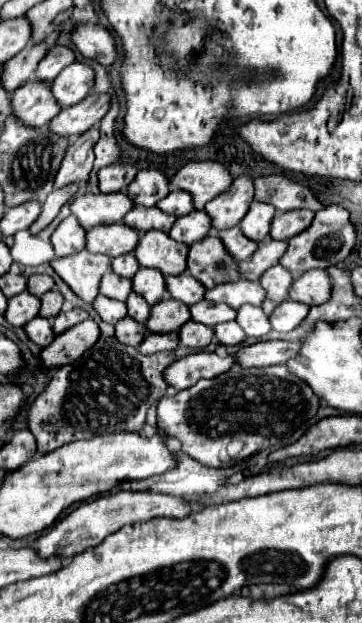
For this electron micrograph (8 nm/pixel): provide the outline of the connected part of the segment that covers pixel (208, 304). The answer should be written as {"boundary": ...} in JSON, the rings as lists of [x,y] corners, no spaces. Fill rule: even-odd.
{"boundary":[[[200,301],[196,305],[190,307],[190,315],[194,321],[198,323],[204,323],[208,327],[214,327],[218,323],[224,323],[224,321],[232,321],[236,319],[236,311],[224,303],[212,303],[212,301]]]}

